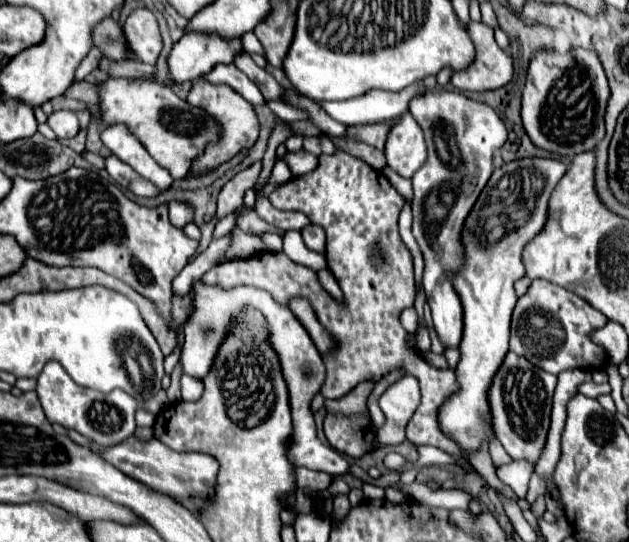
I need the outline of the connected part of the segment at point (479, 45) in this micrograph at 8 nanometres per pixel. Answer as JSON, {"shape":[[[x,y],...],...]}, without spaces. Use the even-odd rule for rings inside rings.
{"shape":[[[471,21],[467,31],[475,43],[477,57],[467,71],[451,75],[451,85],[457,91],[493,91],[505,87],[513,79],[511,55],[499,49],[489,25]]]}

